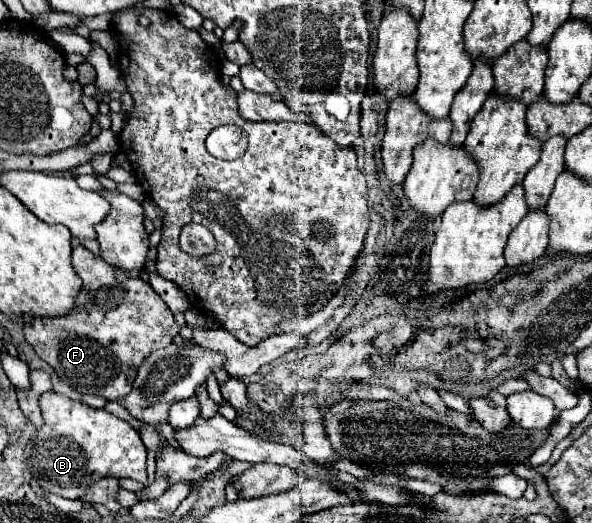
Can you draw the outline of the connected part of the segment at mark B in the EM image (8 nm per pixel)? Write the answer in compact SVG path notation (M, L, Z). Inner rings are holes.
M54 391L40 397L40 409L44 425L40 431L34 431L32 441L24 447L24 459L32 477L40 481L40 487L46 493L64 499L80 499L92 483L104 477L128 477L140 483L146 481L146 447L140 433L126 421L104 409L92 409Z

